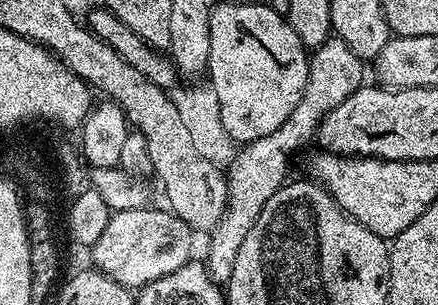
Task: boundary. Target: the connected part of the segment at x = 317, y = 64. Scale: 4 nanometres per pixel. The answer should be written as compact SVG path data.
M334 35L328 37L325 44L319 46L310 54L307 62L307 82L305 83L305 91L303 97L297 103L297 107L293 109L289 115L289 119L285 119L285 123L281 123L281 127L277 127L277 131L273 131L269 135L259 137L256 141L248 141L236 152L231 164L225 169L228 185L228 203L224 211L224 215L220 218L217 226L210 232L209 238L211 242L207 245L207 258L205 264L207 274L211 276L216 283L226 283L233 275L233 263L237 259L237 251L241 251L241 243L245 243L245 235L249 235L249 231L253 227L253 223L257 223L257 219L261 215L261 211L265 207L265 203L269 203L269 199L273 199L273 195L278 189L283 188L287 177L287 164L291 161L291 156L306 143L307 140L314 138L319 132L319 124L335 107L341 107L341 103L345 103L345 99L349 99L349 95L353 95L353 91L357 91L364 84L363 69L365 63L361 58L353 53L347 44Z

